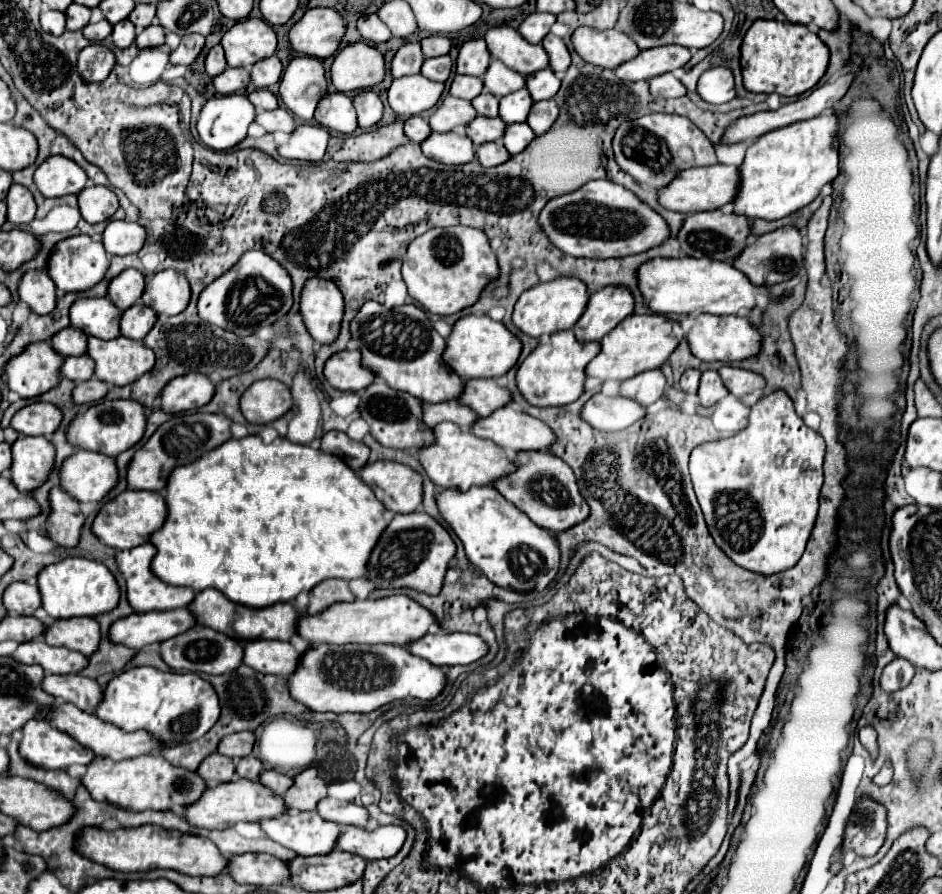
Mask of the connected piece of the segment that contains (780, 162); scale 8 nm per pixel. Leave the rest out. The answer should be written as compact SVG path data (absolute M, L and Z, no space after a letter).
M828 111L828 113L822 113L814 119L800 121L800 123L790 125L790 127L782 127L778 131L770 131L770 133L762 135L758 141L754 141L752 145L748 145L746 157L744 157L740 169L738 169L740 183L738 183L736 197L732 201L732 205L734 205L732 213L744 215L750 221L752 219L774 221L774 219L782 219L782 217L802 209L804 205L808 205L818 195L820 187L830 183L838 175L836 129L838 129L838 121L836 121L834 113Z

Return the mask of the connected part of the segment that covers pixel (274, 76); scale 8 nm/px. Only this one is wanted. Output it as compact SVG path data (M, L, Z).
M272 55L254 63L254 67L250 69L250 83L256 89L264 89L270 87L272 83L278 83L280 75L282 75L282 63L276 55Z

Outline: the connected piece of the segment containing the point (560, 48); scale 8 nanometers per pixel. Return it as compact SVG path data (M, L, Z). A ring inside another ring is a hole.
M548 33L548 35L542 39L542 47L546 49L546 53L548 53L548 57L550 57L550 69L552 69L558 77L562 77L564 71L568 69L568 65L570 65L570 51L568 51L566 43L564 43L560 37L556 37L554 33Z

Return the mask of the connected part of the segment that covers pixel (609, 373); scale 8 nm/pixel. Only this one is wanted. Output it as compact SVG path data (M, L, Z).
M630 315L600 341L600 353L586 367L586 377L596 377L600 381L624 381L638 373L658 369L682 339L684 331L674 319L662 315Z

